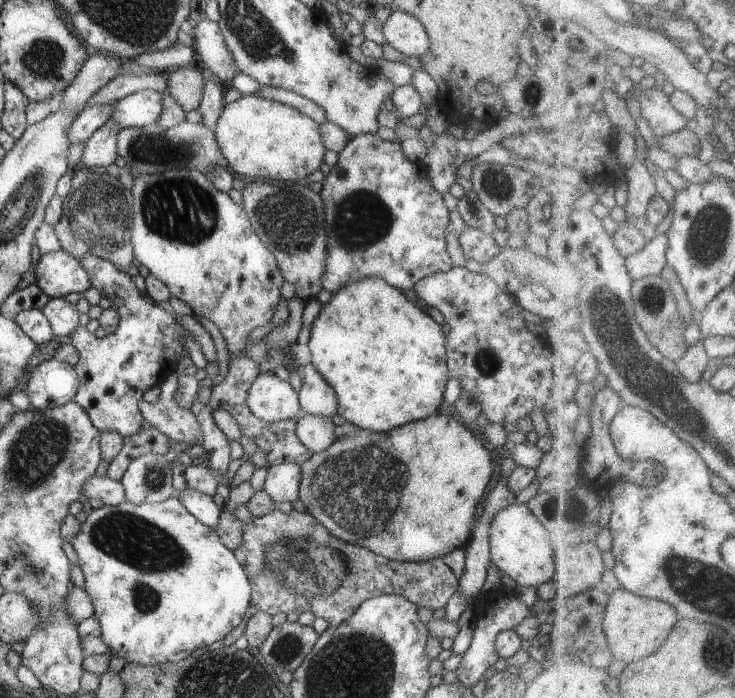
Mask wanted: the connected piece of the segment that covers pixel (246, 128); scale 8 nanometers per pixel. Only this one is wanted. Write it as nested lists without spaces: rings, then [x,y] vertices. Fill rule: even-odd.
[[[244,95],[235,102],[224,104],[214,132],[220,150],[228,161],[228,169],[233,175],[245,181],[304,183],[307,178],[319,172],[324,161],[324,152],[327,150],[323,143],[320,125],[317,122],[293,106],[258,95]]]

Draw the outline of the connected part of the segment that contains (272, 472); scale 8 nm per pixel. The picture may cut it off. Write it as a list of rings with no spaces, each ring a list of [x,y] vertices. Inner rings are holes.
[[[282,463],[268,469],[263,489],[270,495],[276,507],[282,502],[294,502],[299,498],[301,465]]]

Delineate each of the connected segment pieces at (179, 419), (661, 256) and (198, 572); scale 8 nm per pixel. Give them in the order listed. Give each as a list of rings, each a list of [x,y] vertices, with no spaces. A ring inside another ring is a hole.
[[[171,375],[160,384],[161,393],[156,404],[144,400],[139,402],[144,420],[160,429],[172,442],[201,445],[203,434],[197,416],[189,409],[180,408],[174,401],[174,392],[178,388],[178,375]]]
[[[660,233],[638,254],[627,257],[627,263],[635,280],[660,276],[669,264],[669,233]]]
[[[176,497],[160,503],[132,504],[124,501],[117,506],[103,505],[102,508],[92,509],[87,514],[86,520],[81,524],[80,531],[72,538],[71,544],[78,556],[78,564],[85,576],[84,590],[93,602],[93,617],[98,621],[100,636],[106,646],[110,647],[110,658],[120,656],[127,663],[148,666],[162,663],[177,663],[188,658],[194,650],[210,646],[216,640],[223,638],[243,622],[244,614],[251,603],[251,582],[244,567],[235,557],[232,549],[229,549],[221,540],[215,529],[201,523],[191,512],[186,510],[182,501]]]

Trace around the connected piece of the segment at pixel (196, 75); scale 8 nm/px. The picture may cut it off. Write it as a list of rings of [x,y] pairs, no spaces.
[[[198,63],[178,67],[167,73],[167,90],[175,96],[185,110],[196,110],[200,106],[207,73]]]

